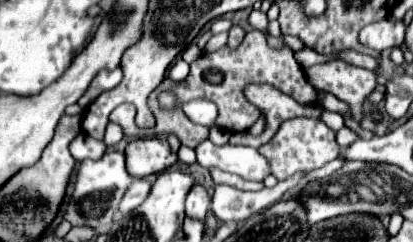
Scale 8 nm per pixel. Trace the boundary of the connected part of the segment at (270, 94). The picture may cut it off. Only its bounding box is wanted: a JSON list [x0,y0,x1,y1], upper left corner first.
[229,85,323,149]

